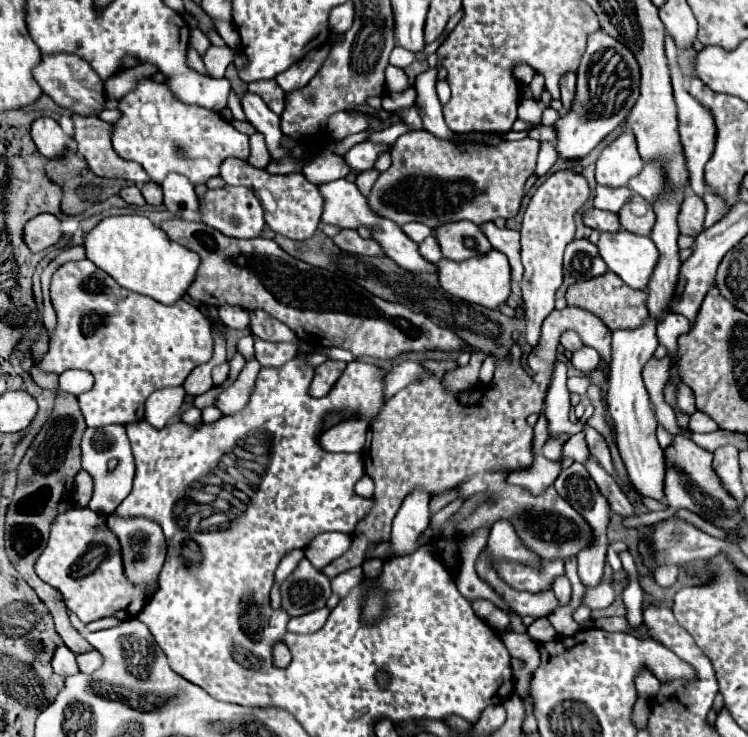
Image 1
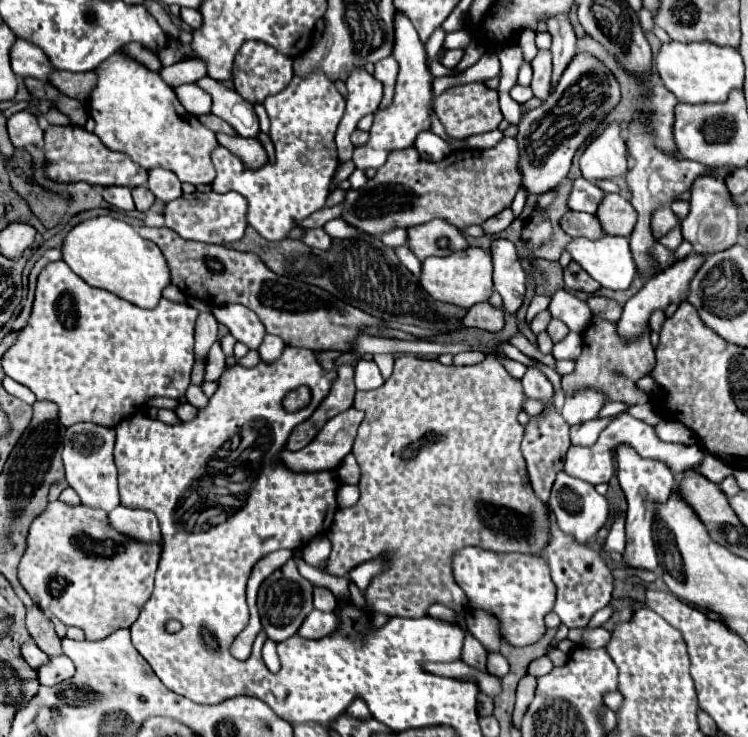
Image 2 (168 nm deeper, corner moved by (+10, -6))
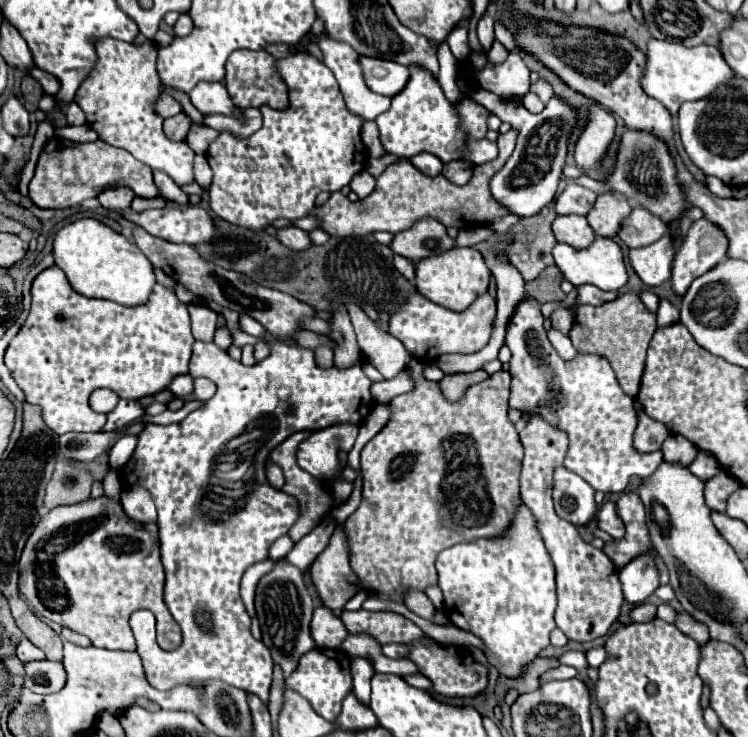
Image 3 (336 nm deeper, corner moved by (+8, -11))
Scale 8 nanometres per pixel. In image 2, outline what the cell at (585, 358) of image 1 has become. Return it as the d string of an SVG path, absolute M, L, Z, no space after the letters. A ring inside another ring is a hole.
M570 332L564 340L560 340L558 344L554 344L552 356L556 360L576 360L580 356L580 334Z

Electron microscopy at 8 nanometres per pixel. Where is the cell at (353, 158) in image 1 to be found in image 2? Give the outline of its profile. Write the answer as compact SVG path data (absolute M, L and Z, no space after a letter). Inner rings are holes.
M396 12L394 34L396 34L396 42L394 42L392 56L400 64L400 74L398 74L398 82L396 82L394 102L388 108L376 112L374 124L370 128L370 140L364 146L354 148L352 162L354 162L354 166L358 170L380 168L386 162L386 156L392 150L400 150L400 148L412 146L414 140L416 140L416 136L418 136L418 132L430 128L432 76L428 72L428 58L426 58L424 44L420 42L420 38L418 38L412 22L408 20L408 16L402 14L402 12Z

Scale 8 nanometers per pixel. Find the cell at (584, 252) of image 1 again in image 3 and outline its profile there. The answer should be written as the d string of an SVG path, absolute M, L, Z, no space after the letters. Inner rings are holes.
M582 285L578 287L578 303L590 303L590 305L602 305L602 303L608 303L608 301L614 301L618 297L618 293L610 291L610 293L604 293L600 291L598 287L594 285Z

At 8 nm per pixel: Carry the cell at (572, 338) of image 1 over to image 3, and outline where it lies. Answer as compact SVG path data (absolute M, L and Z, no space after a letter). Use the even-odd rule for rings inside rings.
M558 307L558 309L552 311L550 319L552 319L552 327L554 329L562 331L564 335L568 335L568 331L572 327L572 321L574 321L574 313L568 307Z

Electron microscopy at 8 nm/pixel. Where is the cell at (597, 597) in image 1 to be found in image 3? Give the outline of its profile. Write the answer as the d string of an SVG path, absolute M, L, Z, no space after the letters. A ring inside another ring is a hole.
M534 417L520 433L520 441L524 445L520 495L522 501L534 513L546 549L556 567L556 585L558 585L556 625L570 641L580 641L580 643L594 641L598 637L608 635L612 623L618 619L622 607L622 587L612 561L602 553L602 549L584 543L576 527L560 519L554 511L552 471L554 467L564 463L564 455L568 451L568 435L564 431L550 427L550 423L546 423L542 417Z

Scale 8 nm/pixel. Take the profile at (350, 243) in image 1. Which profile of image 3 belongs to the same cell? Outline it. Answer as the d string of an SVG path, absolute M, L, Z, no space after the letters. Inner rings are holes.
M298 227L278 229L278 231L276 231L276 239L278 239L282 245L286 245L286 247L290 247L290 249L294 249L294 251L304 251L304 249L310 247L308 233L302 231L302 229L298 229Z

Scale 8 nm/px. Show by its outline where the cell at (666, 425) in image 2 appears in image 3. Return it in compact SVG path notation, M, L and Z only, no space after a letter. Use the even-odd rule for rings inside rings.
M644 411L638 413L638 425L634 431L634 449L642 453L658 451L664 443L664 439L670 435L664 423L658 423L656 419L648 417Z

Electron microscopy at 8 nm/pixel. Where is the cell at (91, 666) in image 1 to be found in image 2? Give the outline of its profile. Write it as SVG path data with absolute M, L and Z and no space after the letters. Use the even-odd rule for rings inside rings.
M54 656L50 658L48 664L40 666L38 668L38 680L40 684L46 684L46 686L54 686L66 678L72 678L72 674L76 672L76 666L74 662L68 658L68 656Z

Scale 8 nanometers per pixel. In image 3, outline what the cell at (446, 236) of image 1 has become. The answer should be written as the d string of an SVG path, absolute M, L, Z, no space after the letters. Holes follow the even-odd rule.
M420 219L410 229L394 235L390 249L404 255L410 261L420 261L430 255L440 255L454 247L454 239L448 237L446 227L436 219Z

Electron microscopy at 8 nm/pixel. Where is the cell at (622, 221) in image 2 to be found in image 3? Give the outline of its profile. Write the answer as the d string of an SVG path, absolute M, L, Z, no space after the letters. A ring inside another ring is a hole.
M602 193L598 195L594 207L588 211L586 221L598 237L614 237L620 229L618 223L622 223L622 219L630 215L630 211L632 205L626 203L624 197Z

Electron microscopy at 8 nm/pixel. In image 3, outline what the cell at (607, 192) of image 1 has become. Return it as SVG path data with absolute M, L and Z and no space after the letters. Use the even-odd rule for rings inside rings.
M566 185L566 189L554 199L554 211L558 215L570 215L570 213L576 213L576 215L586 215L592 205L596 201L596 193L586 189L586 187L580 187L580 185Z

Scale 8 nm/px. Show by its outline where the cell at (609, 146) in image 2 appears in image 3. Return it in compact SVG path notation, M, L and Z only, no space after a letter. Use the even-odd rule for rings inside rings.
M592 105L588 111L588 123L576 141L574 159L582 169L596 169L614 137L616 121L598 105Z

